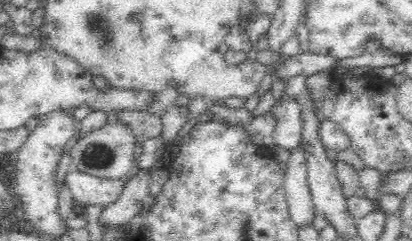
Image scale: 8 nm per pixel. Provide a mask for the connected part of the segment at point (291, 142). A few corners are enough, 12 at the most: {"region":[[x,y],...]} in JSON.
{"region":[[282,96],[274,149],[297,148],[301,140],[299,101]]}

